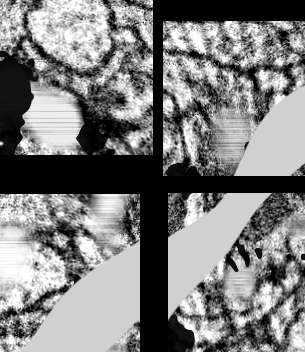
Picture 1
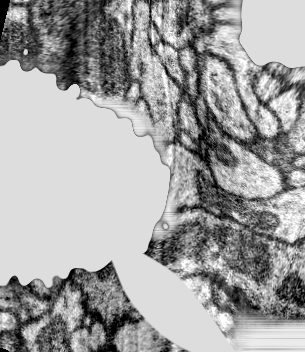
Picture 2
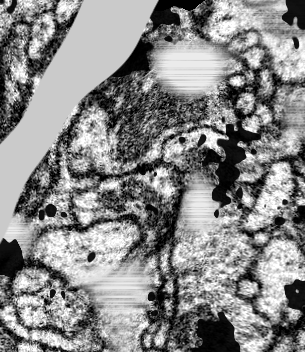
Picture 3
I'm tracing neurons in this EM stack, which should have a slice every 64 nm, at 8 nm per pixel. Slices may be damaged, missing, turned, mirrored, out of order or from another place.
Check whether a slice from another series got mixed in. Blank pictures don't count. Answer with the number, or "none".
none

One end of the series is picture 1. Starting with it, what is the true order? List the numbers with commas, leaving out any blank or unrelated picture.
1, 3, 2

